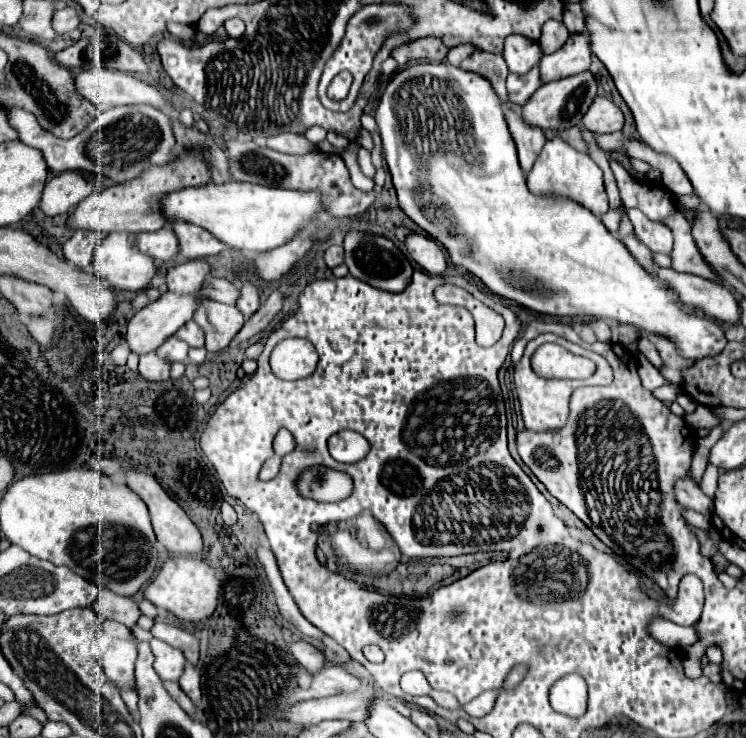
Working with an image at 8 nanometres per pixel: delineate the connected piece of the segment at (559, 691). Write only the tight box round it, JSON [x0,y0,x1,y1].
[549,675,587,717]

